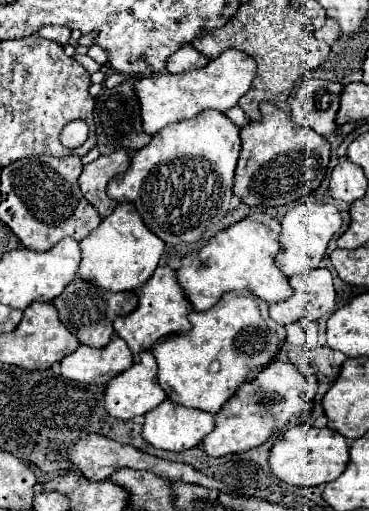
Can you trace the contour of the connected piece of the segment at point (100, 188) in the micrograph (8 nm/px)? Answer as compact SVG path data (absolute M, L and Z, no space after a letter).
M118 149L116 153L100 155L96 161L84 165L82 169L82 175L78 179L80 191L98 209L102 219L108 217L116 207L116 201L112 201L106 195L106 185L114 175L126 171L128 165L130 165L130 153L126 149Z

